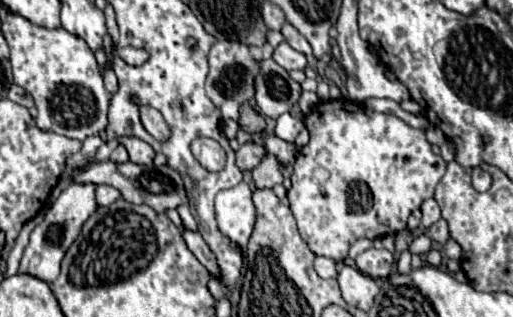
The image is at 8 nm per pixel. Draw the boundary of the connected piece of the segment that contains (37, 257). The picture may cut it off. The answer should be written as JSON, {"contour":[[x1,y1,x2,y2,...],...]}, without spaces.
{"contour":[[71,182,55,200,55,204,47,210,45,220,35,226,35,230,29,236,29,244,25,248,19,272,23,274,31,274,37,276,45,282,53,282,59,274,59,266,61,260,67,252,67,248,73,244,73,240,79,236,81,226,85,224,85,220,97,210,97,202,95,202,95,188,97,184,77,184]]}

